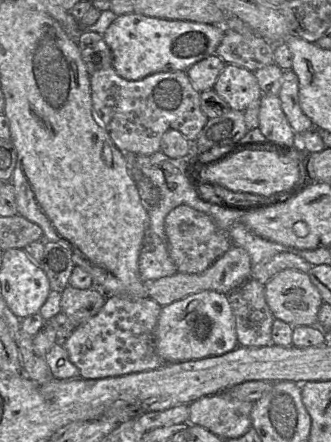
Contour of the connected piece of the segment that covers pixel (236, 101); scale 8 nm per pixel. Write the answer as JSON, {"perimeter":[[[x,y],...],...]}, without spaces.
{"perimeter":[[[226,64],[213,90],[235,111],[245,111],[263,96],[254,72],[233,64]]]}

